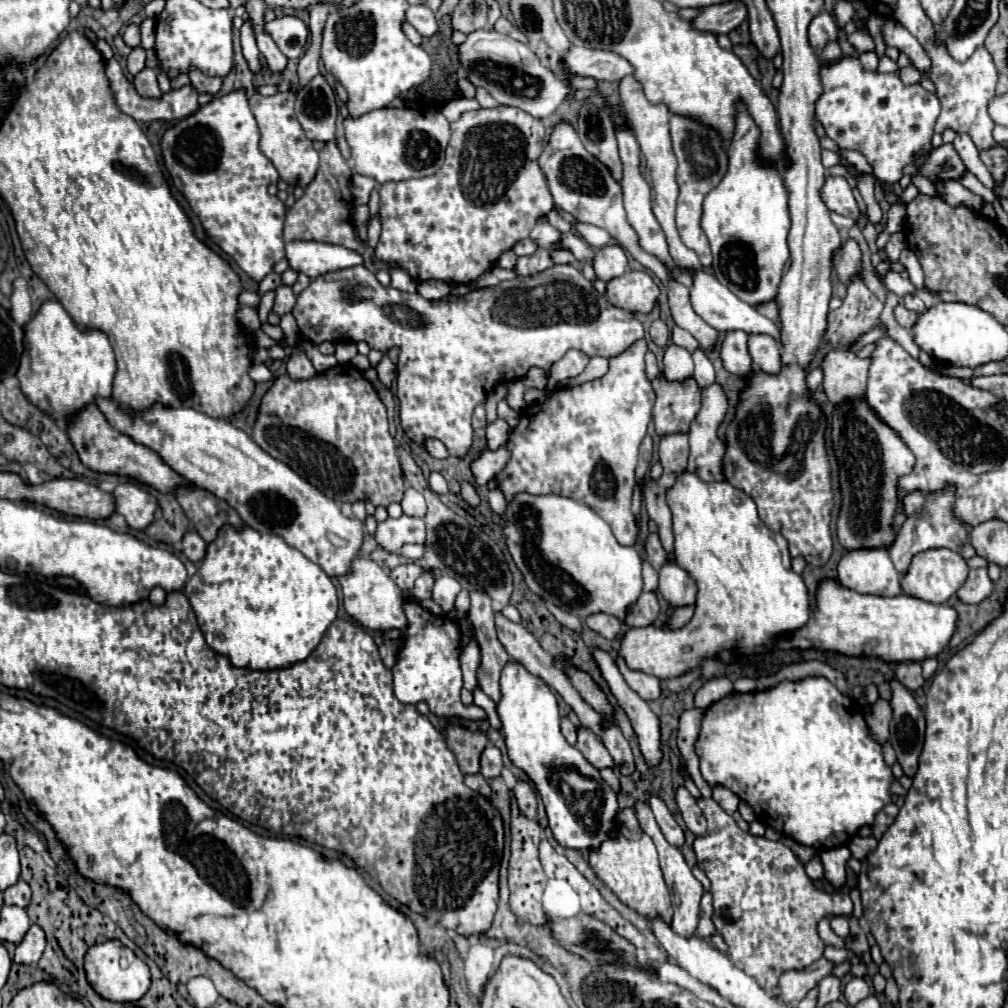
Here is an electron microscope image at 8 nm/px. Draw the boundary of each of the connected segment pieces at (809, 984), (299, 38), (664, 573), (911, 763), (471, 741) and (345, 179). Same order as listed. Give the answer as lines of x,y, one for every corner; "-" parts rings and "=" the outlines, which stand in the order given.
822,956
820,960
816,960
810,968
802,970
802,972
784,972
782,980
778,984
778,988
782,992
780,1000
786,1004
798,1004
806,996
806,992
822,980
822,976
826,976
834,970
834,966
836,966
834,962
830,962
828,958
=
284,14
266,24
266,30
272,34
274,42
286,58
300,58
300,52
306,48
308,26
302,18
294,14
=
666,562
658,570
658,590
664,596
664,600
672,606
694,604
698,594
698,586
692,580
692,576
676,562
=
898,680
890,682
892,686
892,710
894,718
890,722
890,740
894,744
900,766
906,776
914,776
918,770
918,758
924,742
924,712
916,704
912,692
904,688
=
448,724
446,744
454,752
464,774
480,772
480,756
488,744
488,736
484,732
468,730
460,724
=
326,142
320,150
320,168
314,180
306,186
304,196
294,202
294,206
286,214
284,222
284,242
290,240
316,240
326,244
338,244
350,248
358,254
364,252
364,244
356,238
354,222
352,222
352,194
350,194
350,176
352,168
348,160
342,158
336,142

